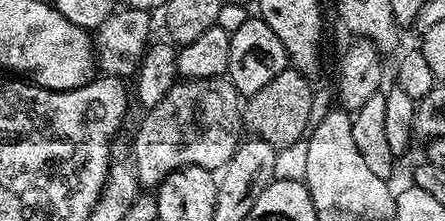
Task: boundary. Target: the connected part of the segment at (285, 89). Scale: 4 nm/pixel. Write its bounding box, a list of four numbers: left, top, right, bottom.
[242,69,316,149]

